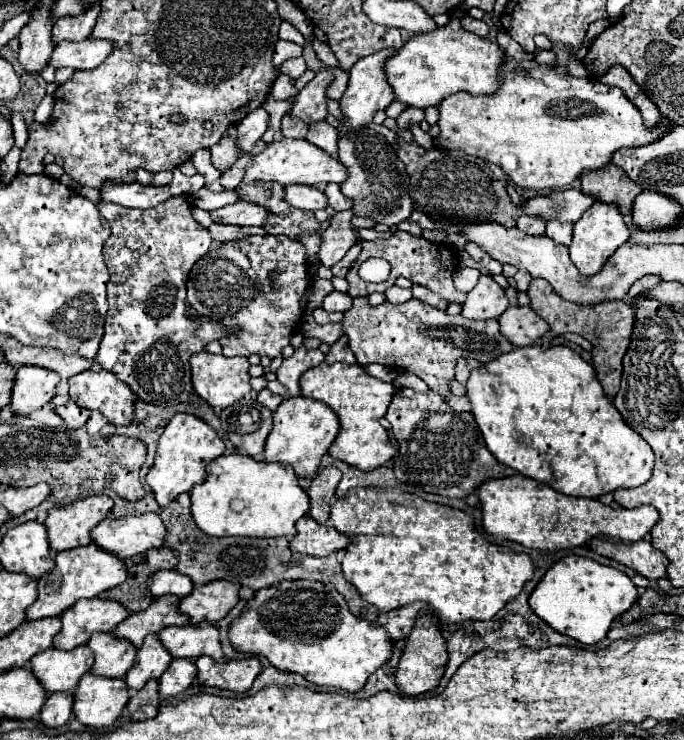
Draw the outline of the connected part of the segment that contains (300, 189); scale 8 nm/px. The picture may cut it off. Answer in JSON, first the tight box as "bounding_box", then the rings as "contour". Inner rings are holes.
{"bounding_box":[285,186,327,210],"contour":[[[287,186],[285,188],[285,200],[301,210],[319,210],[319,208],[327,208],[327,198],[321,190],[317,190],[315,186]]]}

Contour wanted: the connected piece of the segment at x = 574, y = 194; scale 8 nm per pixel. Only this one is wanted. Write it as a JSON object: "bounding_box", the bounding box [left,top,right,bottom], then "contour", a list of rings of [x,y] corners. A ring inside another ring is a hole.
{"bounding_box":[521,188,595,224],"contour":[[[561,188],[561,190],[551,190],[549,194],[525,200],[521,206],[521,212],[529,216],[541,216],[547,222],[559,220],[559,222],[575,224],[593,202],[595,198],[589,198],[579,190]]]}

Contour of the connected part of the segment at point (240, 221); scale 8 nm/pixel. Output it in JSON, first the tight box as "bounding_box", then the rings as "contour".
{"bounding_box":[209,202,269,226],"contour":[[[235,202],[219,210],[211,210],[209,214],[217,224],[235,224],[235,226],[261,226],[263,220],[269,216],[265,208],[249,202]]]}

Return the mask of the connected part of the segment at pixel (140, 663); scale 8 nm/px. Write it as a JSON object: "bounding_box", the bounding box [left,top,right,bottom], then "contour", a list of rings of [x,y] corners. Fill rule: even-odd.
{"bounding_box":[125,634,171,690],"contour":[[[149,634],[143,646],[137,650],[137,658],[125,682],[131,690],[141,690],[149,678],[161,678],[161,674],[169,668],[171,654],[165,650],[157,634]]]}

